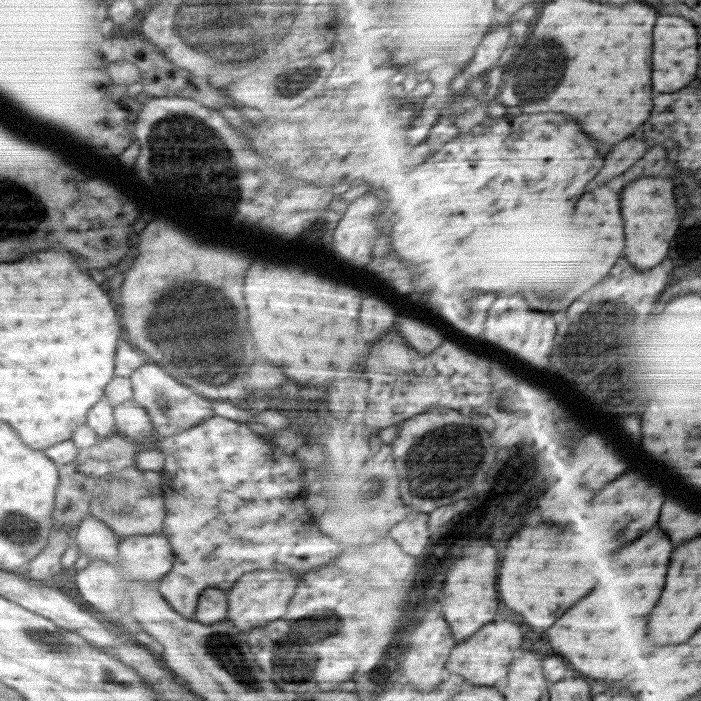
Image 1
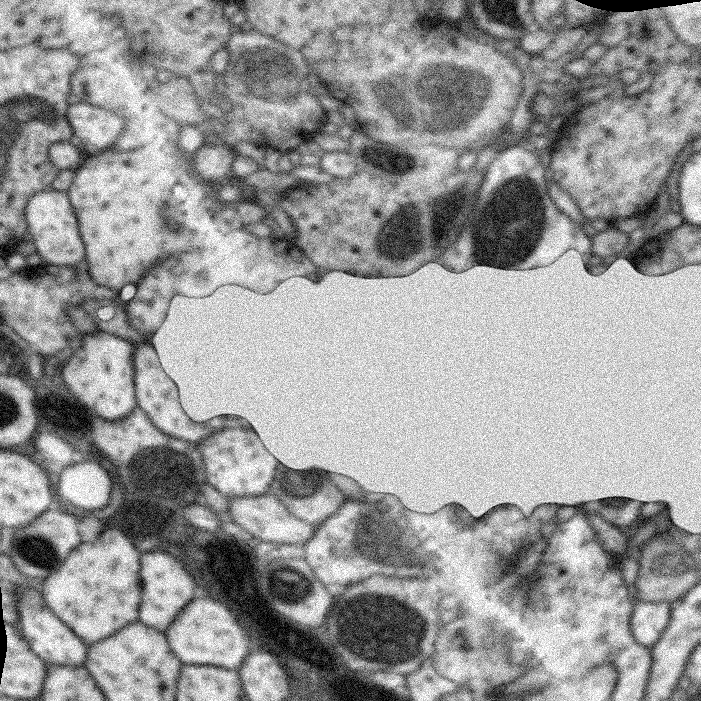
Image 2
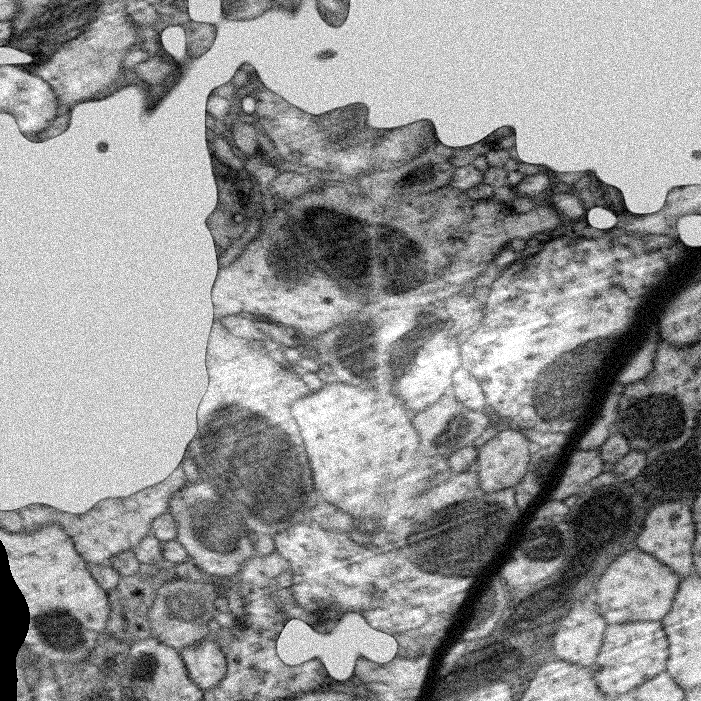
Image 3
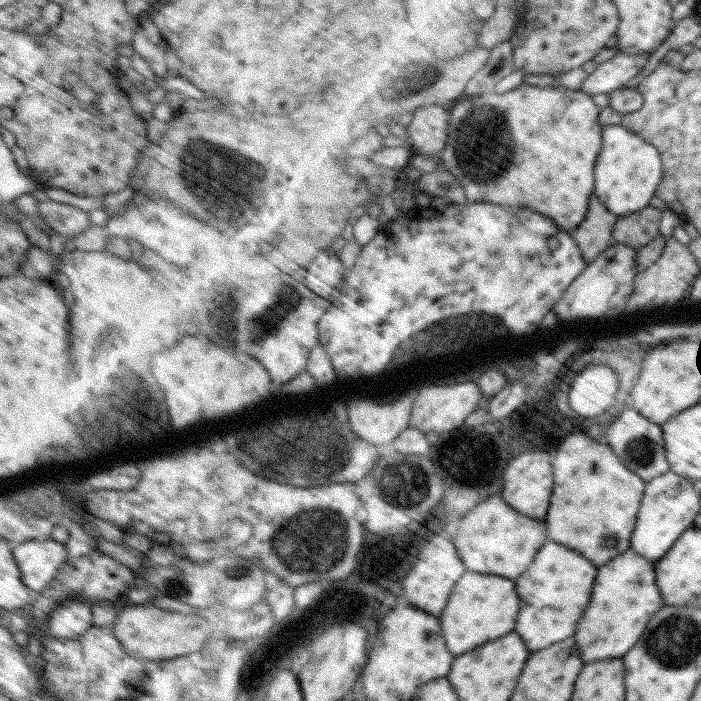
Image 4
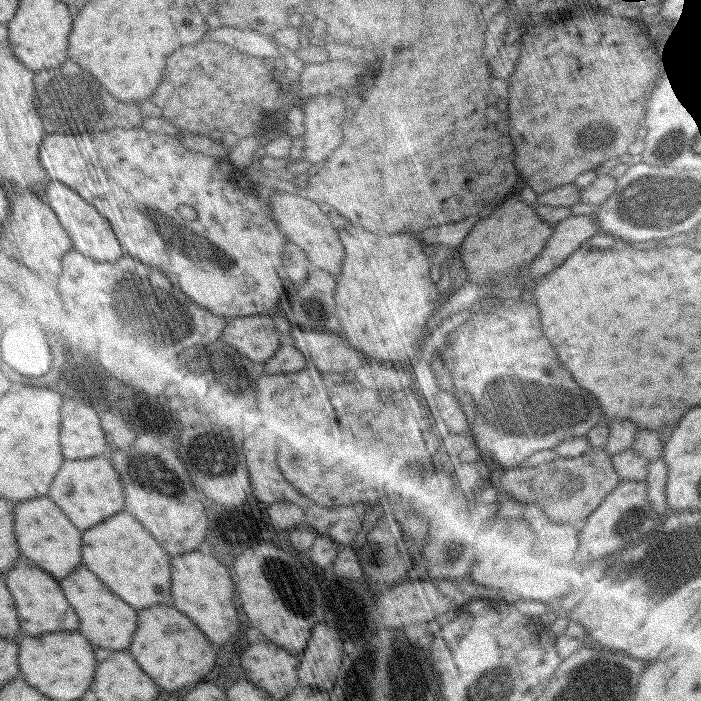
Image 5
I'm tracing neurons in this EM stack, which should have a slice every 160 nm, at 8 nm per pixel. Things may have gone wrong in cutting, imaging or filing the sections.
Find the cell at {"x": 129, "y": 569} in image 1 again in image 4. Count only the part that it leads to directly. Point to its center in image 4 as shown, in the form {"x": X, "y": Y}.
{"x": 35, "y": 561}

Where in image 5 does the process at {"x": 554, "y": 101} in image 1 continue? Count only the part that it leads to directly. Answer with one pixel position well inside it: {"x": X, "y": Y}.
{"x": 133, "y": 19}

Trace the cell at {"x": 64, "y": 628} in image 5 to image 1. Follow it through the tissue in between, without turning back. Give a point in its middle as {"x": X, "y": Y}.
{"x": 694, "y": 573}

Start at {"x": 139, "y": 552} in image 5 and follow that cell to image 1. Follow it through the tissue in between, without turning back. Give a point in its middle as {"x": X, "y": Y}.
{"x": 625, "y": 510}

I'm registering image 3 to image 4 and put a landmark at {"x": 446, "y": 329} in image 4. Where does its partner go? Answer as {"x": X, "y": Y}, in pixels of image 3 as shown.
{"x": 596, "y": 343}

